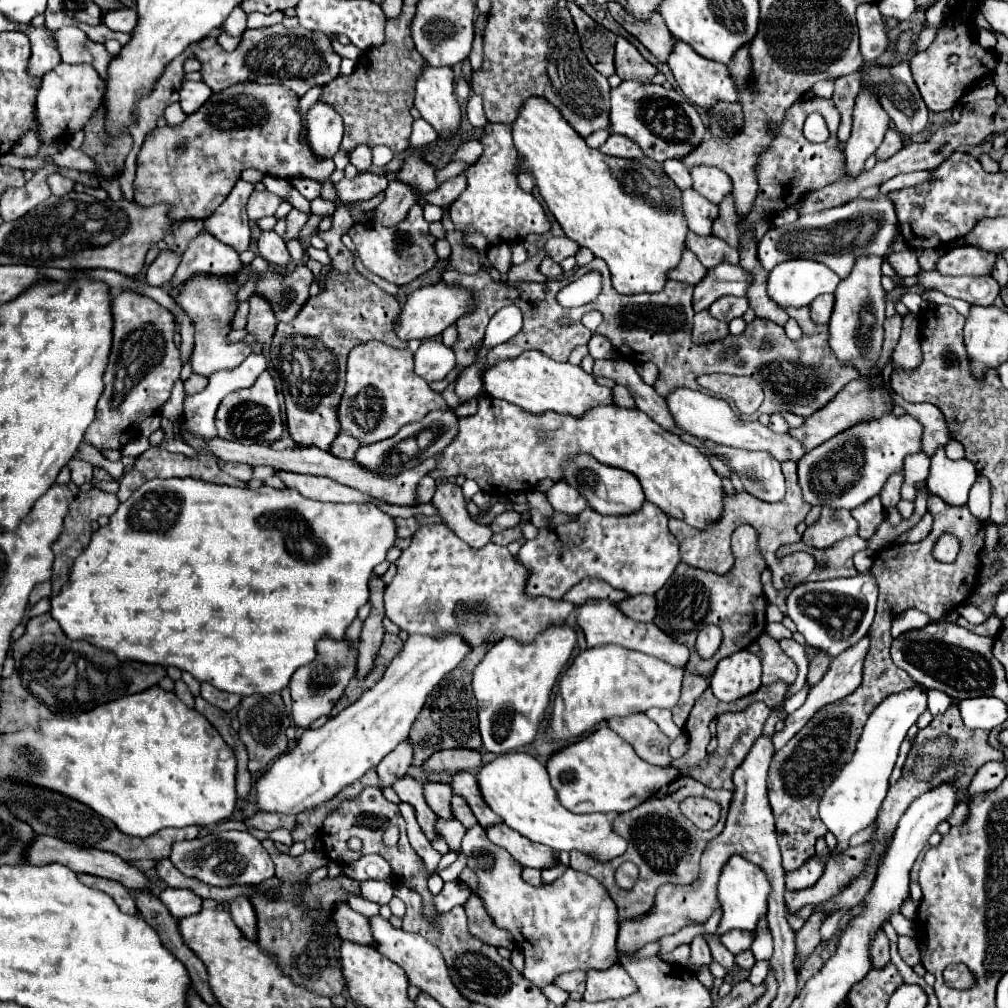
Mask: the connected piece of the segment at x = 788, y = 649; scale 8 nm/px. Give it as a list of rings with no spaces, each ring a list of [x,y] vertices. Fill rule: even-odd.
[[[781,639],[779,641],[781,649],[795,661],[797,665],[798,675],[796,681],[790,685],[787,693],[787,699],[794,695],[797,691],[801,690],[807,682],[807,669],[809,669],[809,661],[807,661],[807,655],[805,655],[805,647],[799,645],[797,641],[793,639]]]

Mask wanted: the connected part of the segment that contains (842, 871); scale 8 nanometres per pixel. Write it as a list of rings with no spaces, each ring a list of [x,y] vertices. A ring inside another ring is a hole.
[[[863,843],[859,847],[849,847],[845,853],[837,859],[831,859],[827,863],[827,869],[823,877],[803,891],[785,891],[785,905],[791,915],[795,915],[801,907],[807,903],[825,903],[831,899],[839,889],[843,889],[851,879],[855,879],[859,873],[863,873],[863,865],[867,861],[867,853],[871,851],[869,843]]]

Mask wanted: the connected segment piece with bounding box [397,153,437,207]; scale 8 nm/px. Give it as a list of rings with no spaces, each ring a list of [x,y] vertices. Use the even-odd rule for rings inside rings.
[[[409,153],[405,165],[397,173],[397,181],[407,183],[417,191],[417,205],[425,207],[425,193],[431,193],[437,189],[435,181],[435,169],[427,165],[417,153]]]

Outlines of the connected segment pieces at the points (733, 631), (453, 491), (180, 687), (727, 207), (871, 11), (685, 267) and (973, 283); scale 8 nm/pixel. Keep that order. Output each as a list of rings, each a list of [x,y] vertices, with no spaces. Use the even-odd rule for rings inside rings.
[[[755,535],[735,537],[733,539],[733,553],[735,553],[735,565],[729,573],[715,575],[715,573],[707,573],[707,571],[693,569],[689,565],[679,563],[675,573],[669,577],[667,585],[663,585],[655,593],[657,615],[655,615],[653,623],[661,631],[665,631],[667,635],[671,635],[677,641],[683,641],[683,643],[689,645],[691,661],[685,667],[689,673],[711,677],[717,663],[723,657],[729,657],[735,651],[745,649],[749,643],[757,641],[759,635],[765,631],[767,599],[765,599],[765,593],[763,593],[763,585],[761,585],[761,573],[765,571],[767,565],[765,565],[765,559],[763,559],[761,551],[759,551],[757,537]],[[705,625],[719,625],[721,631],[723,631],[723,643],[721,643],[719,651],[709,659],[703,659],[695,651],[697,633]]]
[[[439,485],[431,499],[431,505],[437,509],[437,515],[443,519],[443,523],[467,545],[481,549],[491,541],[491,529],[487,525],[479,525],[475,519],[469,517],[459,485]]]
[[[177,681],[177,683],[175,683],[175,695],[177,695],[187,707],[193,707],[193,695],[191,695],[191,691],[187,689],[187,685],[185,685],[183,681]]]
[[[727,195],[719,203],[719,209],[721,209],[721,213],[719,213],[719,219],[713,225],[713,235],[723,239],[731,247],[737,247],[739,231],[737,231],[737,225],[735,225],[737,217],[735,217],[735,207],[731,205],[731,195]]]
[[[859,5],[857,27],[859,27],[859,47],[861,47],[863,59],[877,61],[889,47],[885,21],[877,5]]]
[[[685,249],[683,261],[681,261],[679,267],[675,269],[675,273],[671,273],[671,279],[683,281],[683,283],[695,287],[705,275],[707,275],[707,269],[701,265],[701,261],[699,261],[689,249]]]
[[[921,271],[919,273],[919,285],[927,289],[937,289],[949,297],[963,299],[971,305],[993,305],[1001,287],[991,277],[951,277],[941,275],[937,271]]]

